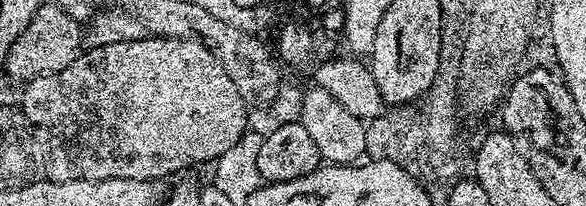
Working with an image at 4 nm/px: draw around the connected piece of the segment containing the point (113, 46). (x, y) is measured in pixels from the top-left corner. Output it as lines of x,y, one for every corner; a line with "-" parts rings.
143,37
127,43
104,43
83,50
81,55
64,69
54,71
50,75
41,75
25,84
26,92
22,95
20,106
30,126
30,134
34,136
42,154
42,170
45,178
51,183
60,181
104,181
105,179
131,179
132,181
148,181
149,179
165,180
166,175
174,175
193,163
202,163
205,159
221,160
233,146
242,141
248,131
246,111
248,105
244,97
240,97
240,89
232,83
232,77
220,65
218,56
209,51
198,39
164,39
161,37

